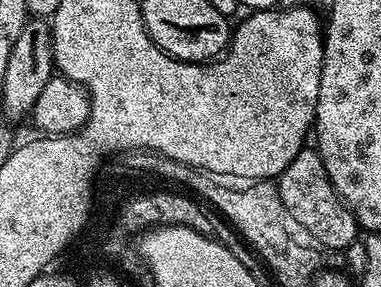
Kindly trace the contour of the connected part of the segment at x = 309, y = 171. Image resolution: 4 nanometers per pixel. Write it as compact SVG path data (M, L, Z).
M305 147L284 169L278 178L280 198L292 220L313 242L325 250L345 251L358 240L356 216L337 195L330 183L326 167L315 148Z

